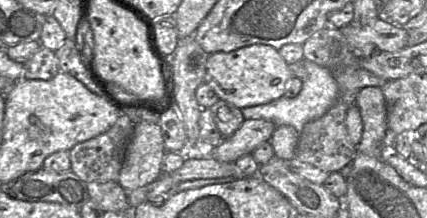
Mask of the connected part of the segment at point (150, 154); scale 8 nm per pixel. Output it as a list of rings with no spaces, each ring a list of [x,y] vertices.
[[[159,123],[135,124],[118,183],[129,192],[156,181],[162,175],[161,164],[166,152]]]

